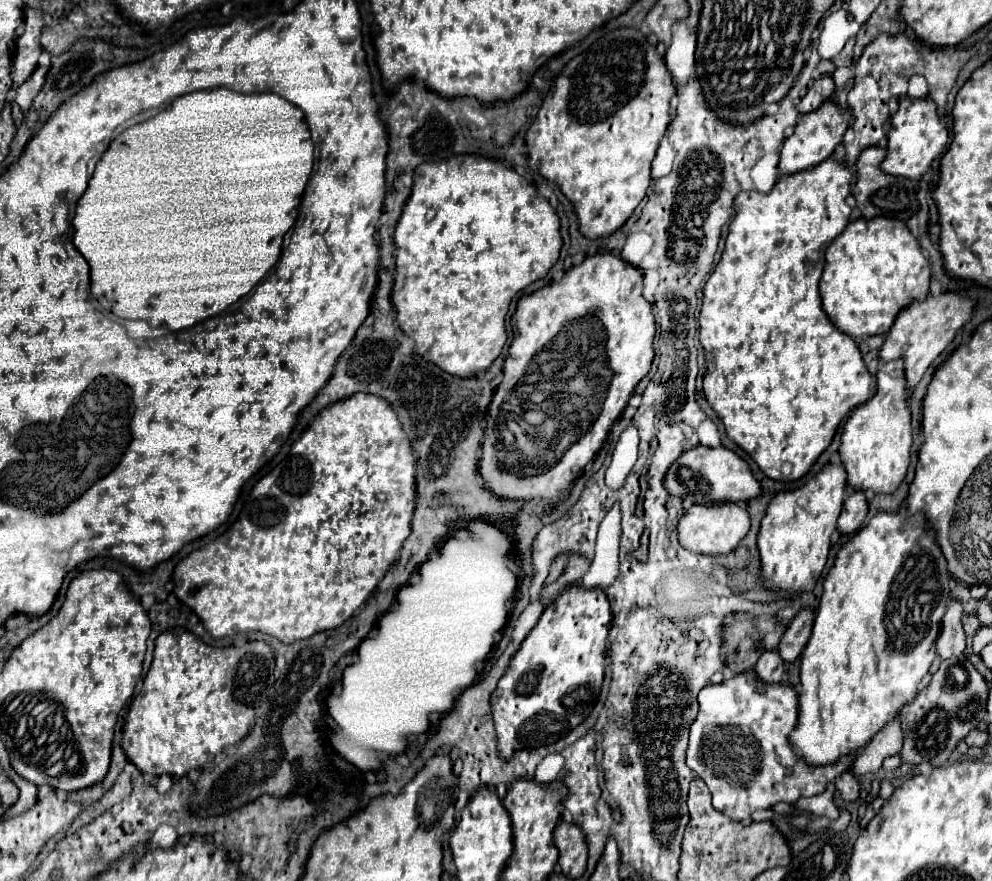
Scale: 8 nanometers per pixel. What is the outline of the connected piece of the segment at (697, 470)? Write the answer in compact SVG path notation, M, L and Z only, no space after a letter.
M697 446L689 452L683 452L681 458L669 468L665 476L665 488L671 496L677 498L693 498L693 504L723 504L723 502L749 502L761 494L761 484L751 474L745 460L741 460L733 450L729 448L707 448Z

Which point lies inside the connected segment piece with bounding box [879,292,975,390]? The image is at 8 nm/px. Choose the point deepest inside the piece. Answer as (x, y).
(922, 331)

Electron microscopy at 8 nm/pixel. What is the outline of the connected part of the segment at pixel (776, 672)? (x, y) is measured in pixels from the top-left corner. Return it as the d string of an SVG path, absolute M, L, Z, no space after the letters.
M769 650L761 656L761 660L757 662L755 666L755 672L757 676L763 680L763 682L781 682L785 672L787 672L787 664L785 660L779 656L777 650Z

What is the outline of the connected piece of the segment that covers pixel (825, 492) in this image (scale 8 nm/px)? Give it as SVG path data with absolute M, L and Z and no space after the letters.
M829 462L801 488L779 492L771 500L767 514L761 520L761 530L757 536L765 586L791 592L813 590L817 578L825 568L831 546L831 534L837 528L837 518L845 496L847 496L845 468L841 468L841 464Z

